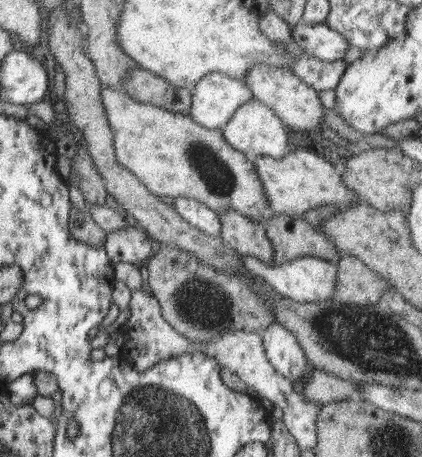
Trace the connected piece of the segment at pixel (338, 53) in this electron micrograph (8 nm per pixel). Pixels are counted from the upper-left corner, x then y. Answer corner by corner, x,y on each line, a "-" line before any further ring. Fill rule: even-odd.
299,21
291,28
291,37
297,47
308,56
322,61
336,61
344,57
348,49
348,40
337,31
322,24
307,24

